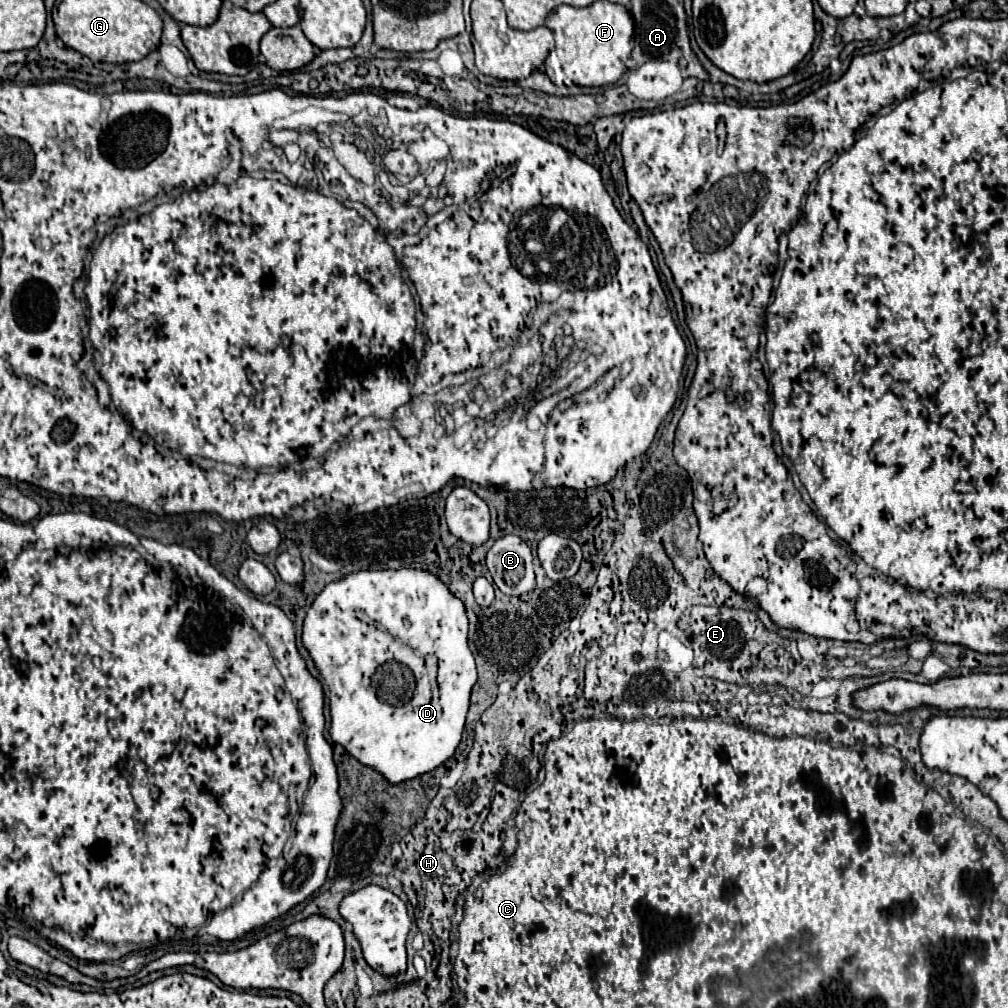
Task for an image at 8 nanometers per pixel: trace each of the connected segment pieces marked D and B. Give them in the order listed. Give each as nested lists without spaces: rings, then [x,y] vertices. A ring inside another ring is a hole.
[[[413,568],[383,572],[361,570],[331,582],[307,610],[301,638],[329,686],[329,732],[335,744],[341,744],[365,766],[381,772],[391,784],[431,772],[451,758],[461,742],[471,688],[477,682],[477,668],[467,644],[465,606],[449,594],[437,576]],[[433,608],[435,630],[429,626]]]
[[[519,536],[495,540],[487,552],[487,570],[495,586],[507,596],[523,596],[535,588],[531,548]]]

